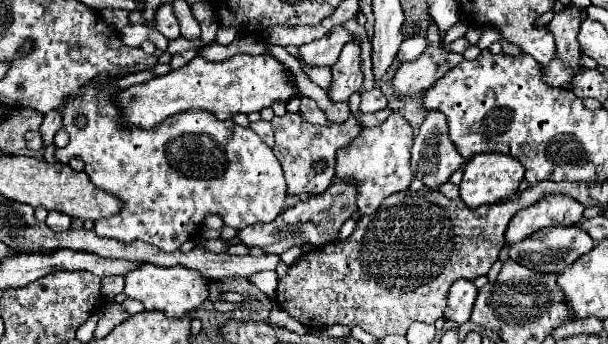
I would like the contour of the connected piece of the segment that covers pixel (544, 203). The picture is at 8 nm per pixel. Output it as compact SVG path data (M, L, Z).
M549 194L543 196L539 202L519 210L507 226L505 240L507 244L521 242L535 230L547 226L573 226L581 220L585 206L571 196L563 194Z

